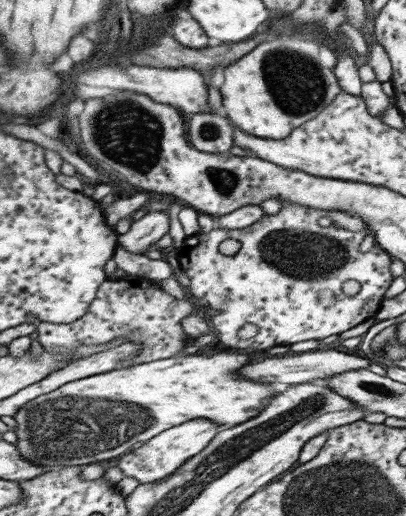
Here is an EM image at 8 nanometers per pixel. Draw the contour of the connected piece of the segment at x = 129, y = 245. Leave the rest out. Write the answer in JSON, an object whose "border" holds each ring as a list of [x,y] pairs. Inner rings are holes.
{"border":[[[149,210],[139,220],[130,223],[123,236],[116,236],[117,244],[130,254],[144,255],[149,247],[169,230],[169,211]]]}

